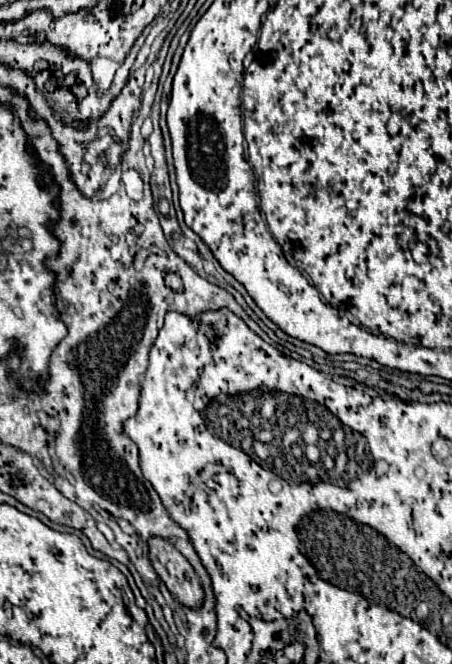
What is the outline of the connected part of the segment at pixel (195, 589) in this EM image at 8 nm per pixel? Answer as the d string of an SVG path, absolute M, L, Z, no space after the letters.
M151 536L147 544L149 544L149 560L159 578L165 582L167 590L181 604L197 608L197 604L201 604L203 600L203 588L187 558L165 538Z

